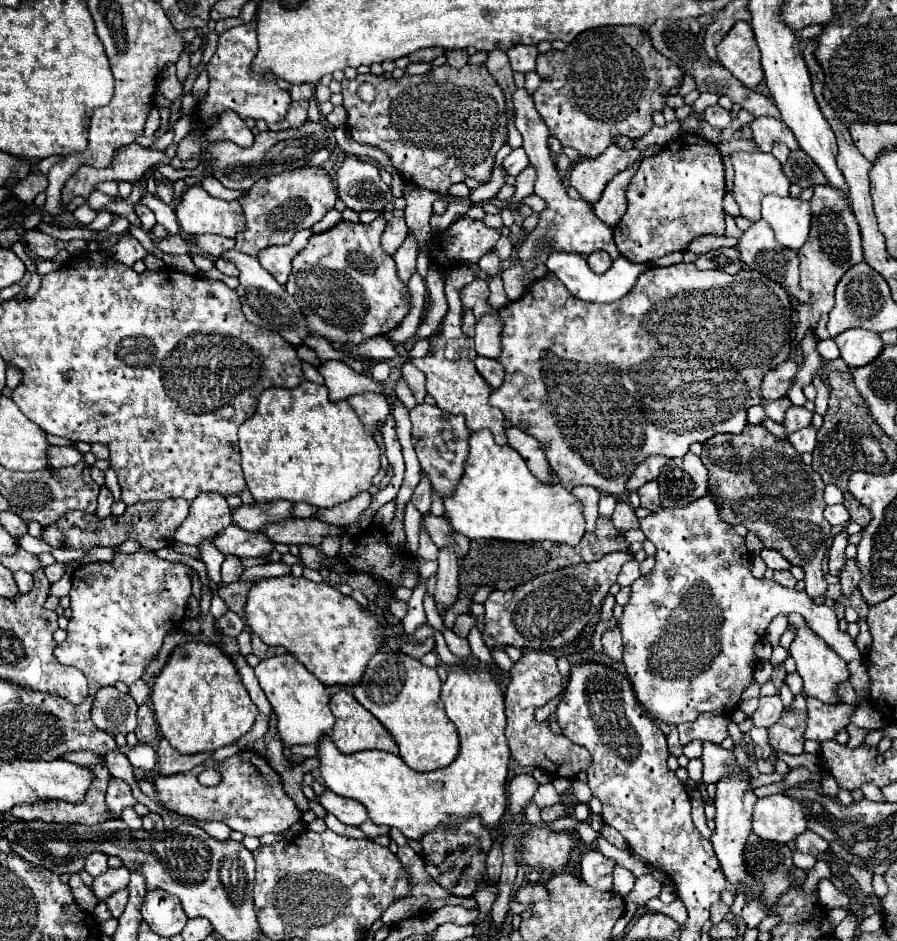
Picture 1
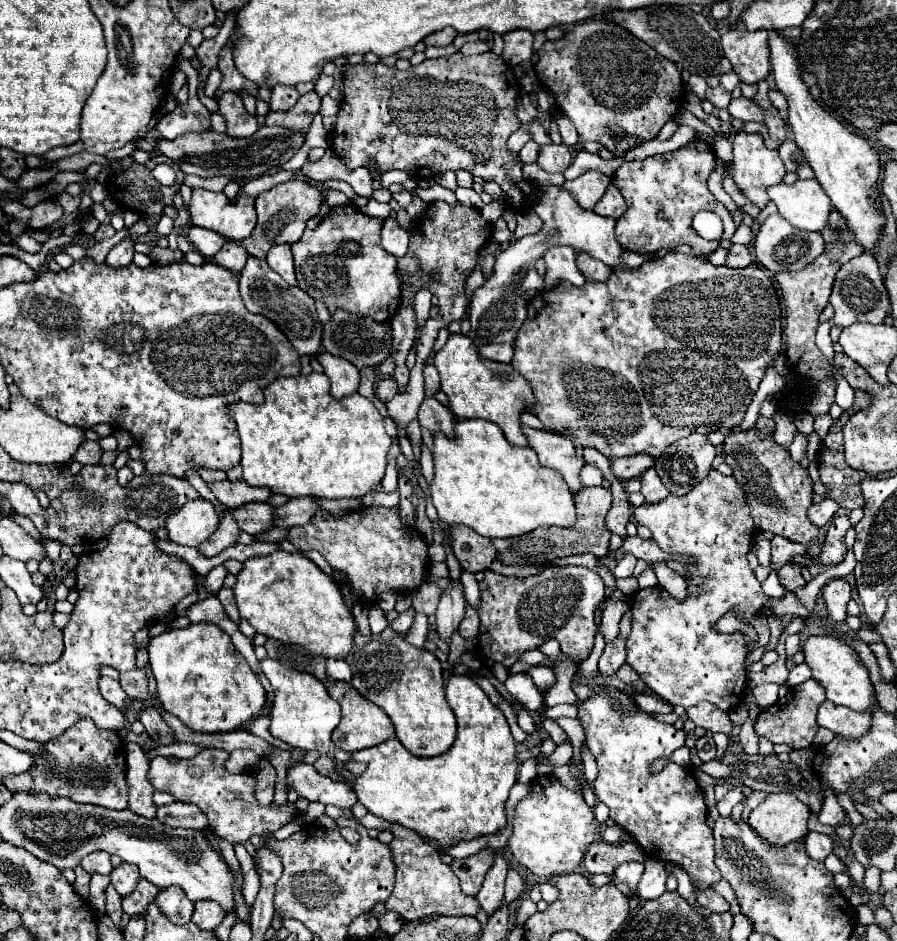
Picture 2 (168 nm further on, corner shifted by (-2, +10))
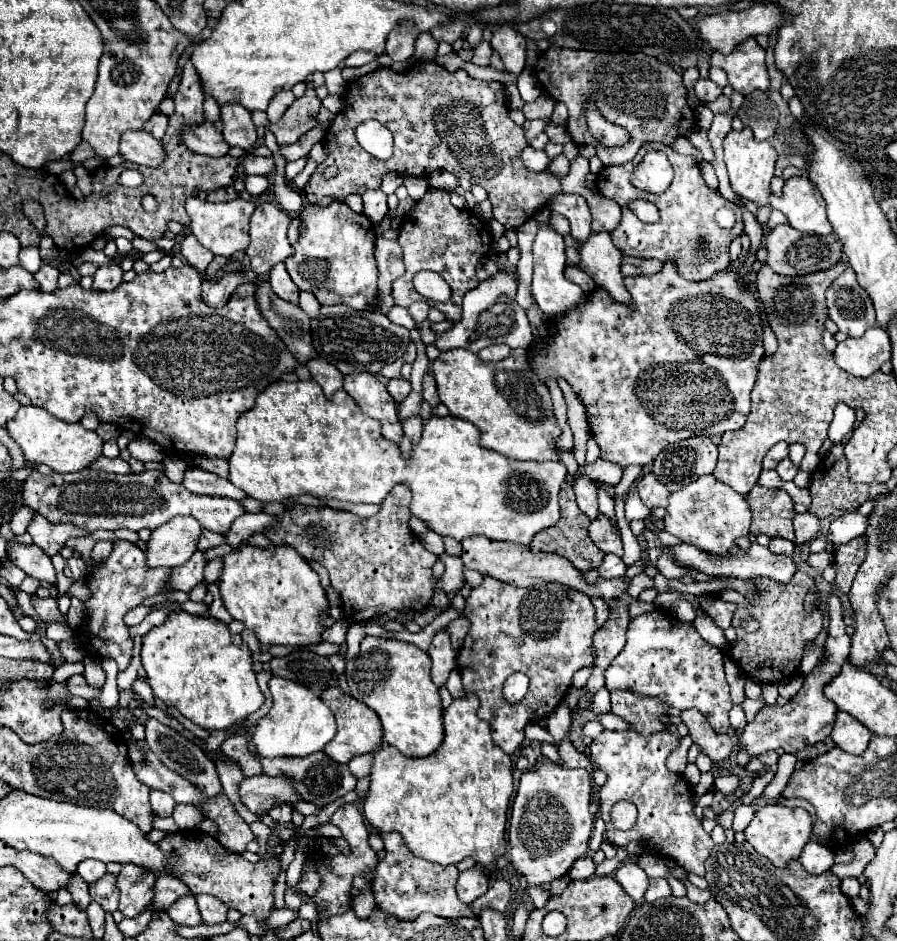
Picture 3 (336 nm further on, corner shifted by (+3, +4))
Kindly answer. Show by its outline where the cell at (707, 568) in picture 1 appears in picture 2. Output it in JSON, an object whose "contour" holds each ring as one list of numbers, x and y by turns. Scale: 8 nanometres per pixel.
{"contour":[[711,470,707,478,703,478,689,494,685,496,669,494,659,504,643,504,639,508,633,508,633,518,637,524,647,526,651,530,653,540,659,544,659,548,663,548,663,552,685,556,691,562,685,564,689,578,687,578,687,598,683,602,675,600,661,586,643,588,635,592,631,604,633,624,631,624,631,634,627,638,627,664,639,674,639,678,647,684,649,690,653,690,671,706,681,704,683,708,691,708,707,700,719,706,721,710,729,712,743,700,743,694,747,690,745,658,749,652,745,646,743,632,721,634,719,630,715,630,715,624,721,616,729,612,741,616,743,622,749,624,751,618,757,616,771,600,761,590,761,582,755,578,747,562,747,552,751,550,755,524,743,500,743,492,739,492,739,484,735,484,733,476,723,476,721,472]]}

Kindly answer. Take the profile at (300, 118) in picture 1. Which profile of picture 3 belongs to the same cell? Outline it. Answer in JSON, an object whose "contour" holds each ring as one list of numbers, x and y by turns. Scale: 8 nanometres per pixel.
{"contour":[[312,86,304,92,302,98,296,98,294,104,286,110,286,114,280,118,280,122,274,126,274,136,280,146,296,144,302,134,312,130,316,122,316,114,320,110,322,102,316,98,316,92]]}

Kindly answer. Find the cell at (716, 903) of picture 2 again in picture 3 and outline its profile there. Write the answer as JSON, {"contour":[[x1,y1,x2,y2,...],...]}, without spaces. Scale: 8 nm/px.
{"contour":[[686,882,686,884,684,884,684,888,686,888,686,896,688,896,692,902,702,904,704,900,708,900,708,898,710,898,710,890,700,890,700,888,696,888,696,886,694,886,694,884,690,884,690,882]]}

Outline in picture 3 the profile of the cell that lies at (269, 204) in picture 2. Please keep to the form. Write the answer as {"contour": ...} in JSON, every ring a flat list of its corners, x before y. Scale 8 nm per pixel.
{"contour":[[264,202,264,204,260,204,260,206,256,208,256,212,252,214,252,218,250,218,250,246,246,248,246,254,250,256,252,270,254,270,258,276,268,274,274,264,284,262,288,256,294,254,294,248,290,246,288,236,286,236,288,224,290,224,290,218,288,218,286,212,282,212,282,210,278,208,278,204]]}

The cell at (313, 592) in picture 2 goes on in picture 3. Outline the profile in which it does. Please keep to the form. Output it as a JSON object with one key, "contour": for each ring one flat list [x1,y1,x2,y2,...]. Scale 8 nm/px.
{"contour":[[242,544,238,550,222,556,218,588,232,618,254,630,262,644,310,646,320,642,322,620,328,610,326,592,320,586,318,574,294,548,284,544,270,544,268,548]]}

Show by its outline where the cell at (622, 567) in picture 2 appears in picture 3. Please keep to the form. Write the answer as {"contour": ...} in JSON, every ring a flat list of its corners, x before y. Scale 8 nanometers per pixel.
{"contour":[[604,554,602,562,596,570,602,578,618,578,618,576,626,574,626,564,622,562,622,558,618,558,614,554]]}

